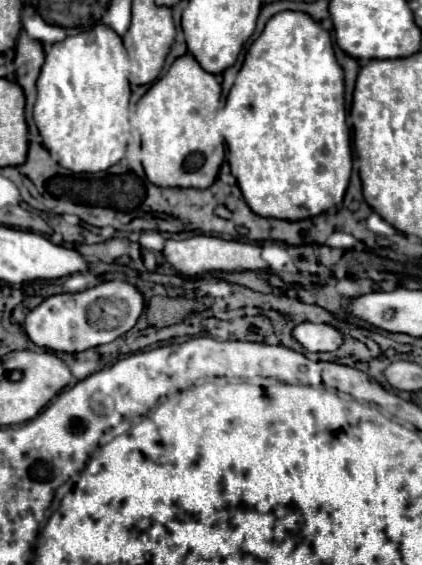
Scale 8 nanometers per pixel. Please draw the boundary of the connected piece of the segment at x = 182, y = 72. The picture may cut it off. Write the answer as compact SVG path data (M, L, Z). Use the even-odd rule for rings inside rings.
M184 54L152 84L136 106L136 128L142 136L142 166L146 178L162 188L208 188L224 160L224 138L214 126L212 112L220 106L220 82Z

